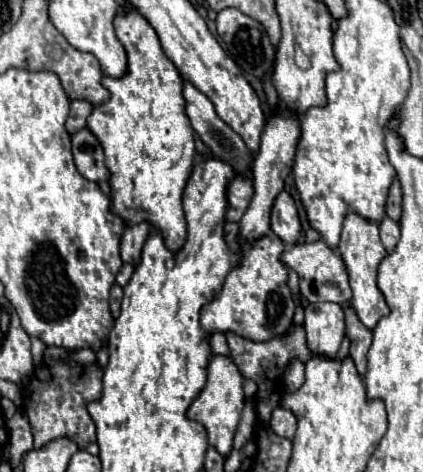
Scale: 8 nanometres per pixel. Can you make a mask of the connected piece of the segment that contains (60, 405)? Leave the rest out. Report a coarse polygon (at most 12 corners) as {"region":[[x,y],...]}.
{"region":[[48,346],[24,412],[34,448],[60,436],[96,440],[86,404],[100,398],[104,370],[68,364]]}

